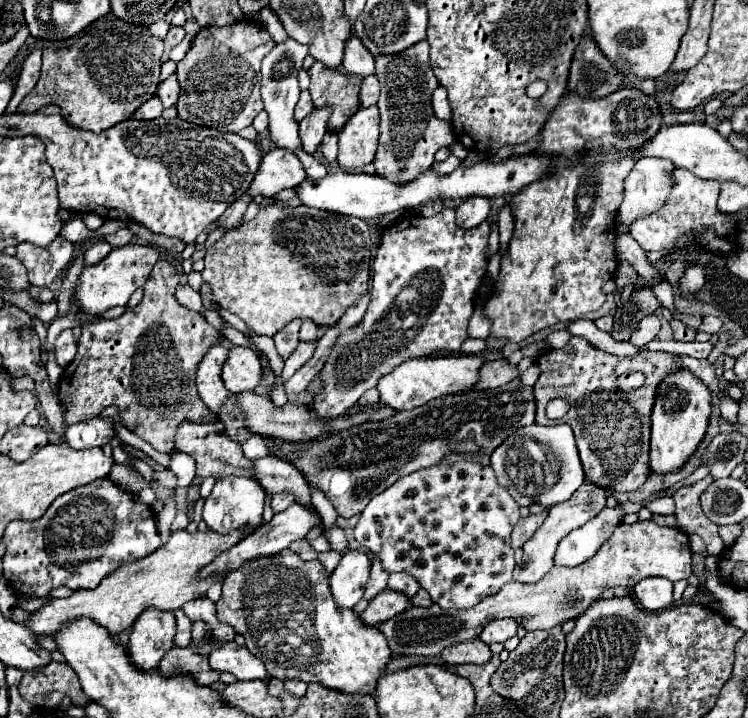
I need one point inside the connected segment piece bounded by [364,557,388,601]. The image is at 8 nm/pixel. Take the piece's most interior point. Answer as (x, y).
(376, 584)

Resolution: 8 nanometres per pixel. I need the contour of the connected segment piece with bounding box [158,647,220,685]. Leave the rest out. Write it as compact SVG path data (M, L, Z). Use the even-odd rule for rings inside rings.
M174 647L172 651L168 651L168 655L164 655L164 659L160 661L158 665L158 671L160 675L168 677L168 675L190 675L196 679L198 685L210 685L210 683L216 683L220 673L218 671L212 671L208 661L194 653L190 647Z

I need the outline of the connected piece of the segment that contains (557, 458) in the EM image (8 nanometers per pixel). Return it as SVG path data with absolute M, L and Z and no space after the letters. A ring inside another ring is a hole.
M534 423L518 429L490 455L490 467L496 471L500 483L510 491L516 503L522 507L538 503L550 509L558 503L568 501L574 495L574 491L586 481L584 471L580 467L574 433L568 425L542 427ZM528 451L546 451L546 461L540 463L528 459Z

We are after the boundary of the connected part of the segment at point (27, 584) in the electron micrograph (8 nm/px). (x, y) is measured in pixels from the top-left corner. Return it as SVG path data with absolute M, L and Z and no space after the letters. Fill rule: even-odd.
M96 479L96 483L88 483L88 487L78 487L76 491L60 495L60 499L48 507L44 519L38 519L36 523L8 523L2 541L6 545L6 555L2 557L4 577L10 581L14 591L24 597L46 597L52 587L60 585L66 585L68 589L94 589L124 563L142 559L162 547L156 531L156 517L150 507L134 501L130 493L116 487L110 479Z

